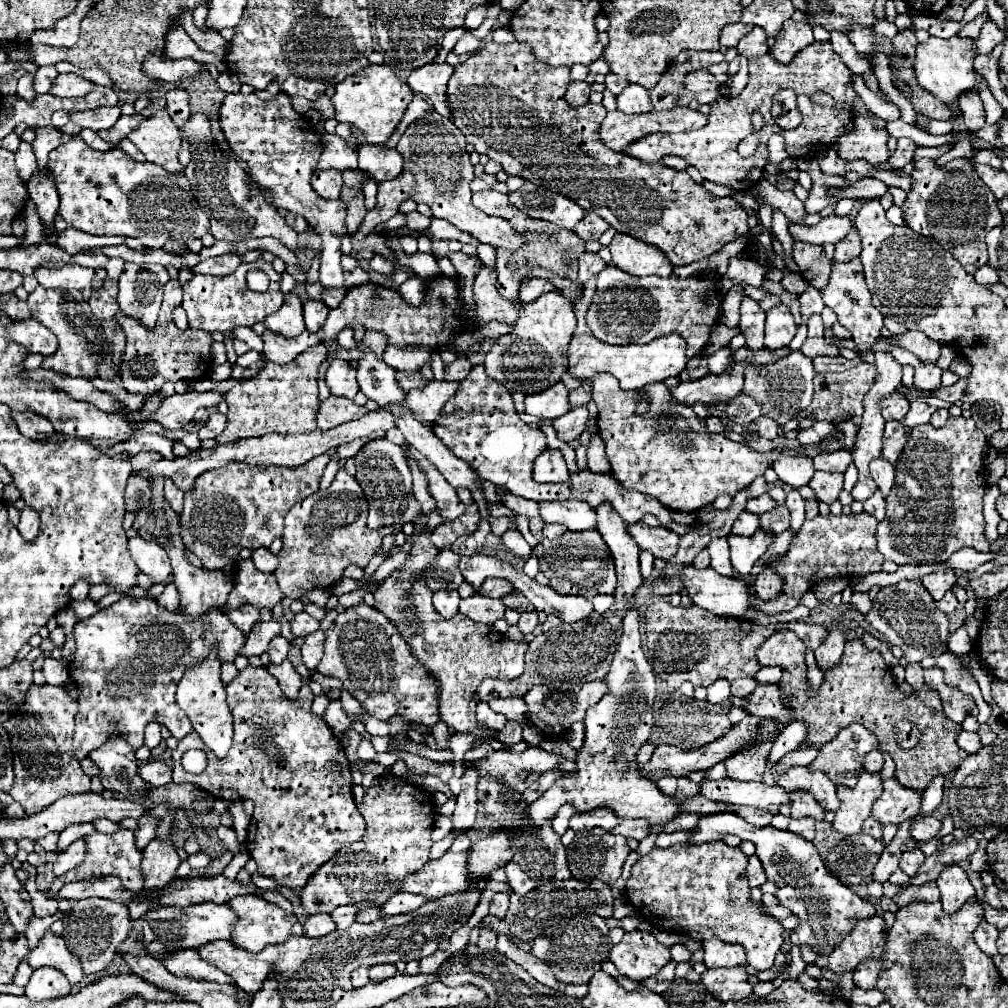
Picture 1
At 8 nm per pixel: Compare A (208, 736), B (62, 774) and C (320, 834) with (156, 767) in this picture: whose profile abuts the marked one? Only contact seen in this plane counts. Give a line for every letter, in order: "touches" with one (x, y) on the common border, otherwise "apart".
A: apart
B: apart
C: touches (172, 771)

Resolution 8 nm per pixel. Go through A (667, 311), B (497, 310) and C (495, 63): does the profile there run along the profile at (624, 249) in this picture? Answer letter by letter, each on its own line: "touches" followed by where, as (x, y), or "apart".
A: touches (637, 276)
B: apart
C: touches (648, 244)

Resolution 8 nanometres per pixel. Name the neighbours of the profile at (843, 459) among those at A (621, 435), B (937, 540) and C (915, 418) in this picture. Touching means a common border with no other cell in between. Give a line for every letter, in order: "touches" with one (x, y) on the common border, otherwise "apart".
A: touches (831, 452)
B: apart
C: apart

